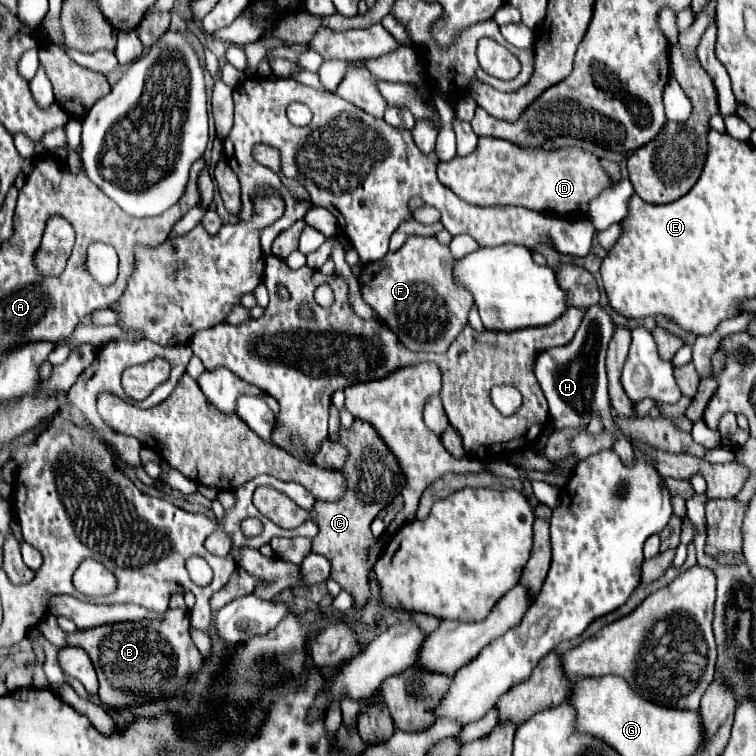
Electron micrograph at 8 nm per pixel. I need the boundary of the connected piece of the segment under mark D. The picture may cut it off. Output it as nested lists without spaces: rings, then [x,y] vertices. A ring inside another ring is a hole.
[[[478,138],[478,146],[468,156],[456,156],[450,162],[440,162],[436,166],[438,180],[450,188],[460,200],[474,206],[524,206],[534,212],[542,212],[548,216],[564,216],[566,220],[586,218],[588,202],[596,198],[602,190],[610,188],[612,182],[608,174],[600,168],[600,162],[594,154],[580,148],[564,148],[546,152],[542,148],[520,148],[508,140],[500,138]]]

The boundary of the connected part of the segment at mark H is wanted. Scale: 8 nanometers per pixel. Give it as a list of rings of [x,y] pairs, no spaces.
[[[594,304],[586,310],[580,328],[576,330],[574,338],[566,346],[548,348],[534,358],[534,376],[548,400],[550,406],[550,422],[558,428],[572,428],[572,426],[586,426],[594,414],[600,414],[604,420],[604,430],[618,436],[614,444],[614,452],[626,460],[626,466],[634,464],[634,452],[628,438],[614,426],[610,416],[610,400],[608,400],[608,380],[606,380],[606,350],[608,342],[614,334],[614,322],[610,314],[600,306]]]

